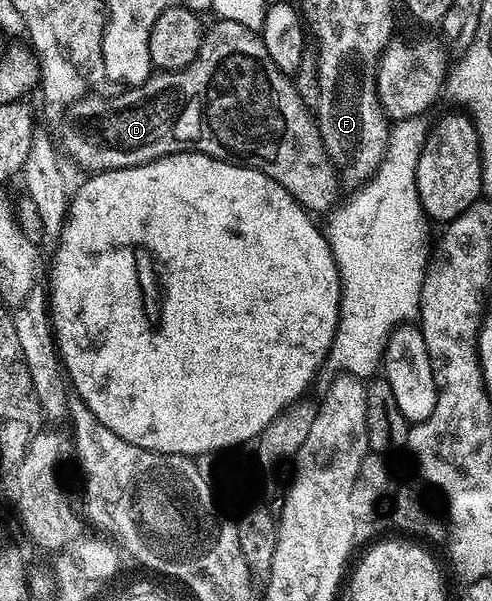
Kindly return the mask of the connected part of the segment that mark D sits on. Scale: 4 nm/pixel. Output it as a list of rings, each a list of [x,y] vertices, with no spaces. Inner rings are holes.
[[[223,20],[213,21],[212,31],[209,29],[204,35],[202,44],[198,48],[198,56],[184,70],[169,70],[167,72],[156,72],[151,75],[140,86],[125,89],[125,94],[120,94],[117,98],[112,98],[108,102],[108,107],[104,107],[104,102],[95,96],[82,98],[75,105],[68,108],[66,117],[63,119],[64,125],[64,146],[73,160],[81,166],[84,172],[99,172],[101,170],[121,170],[131,166],[141,166],[147,162],[153,162],[156,158],[164,158],[167,154],[182,154],[185,152],[195,152],[205,154],[211,158],[221,158],[224,162],[234,162],[242,166],[253,166],[256,170],[262,171],[266,176],[270,176],[282,188],[294,196],[294,200],[300,203],[305,210],[317,212],[324,210],[328,212],[337,205],[336,197],[340,194],[340,178],[336,175],[337,163],[328,155],[324,147],[324,141],[320,135],[320,129],[316,126],[313,111],[303,102],[302,96],[296,90],[296,83],[289,75],[284,74],[270,60],[270,52],[266,52],[263,37],[255,30],[248,30],[237,22],[225,22]]]

